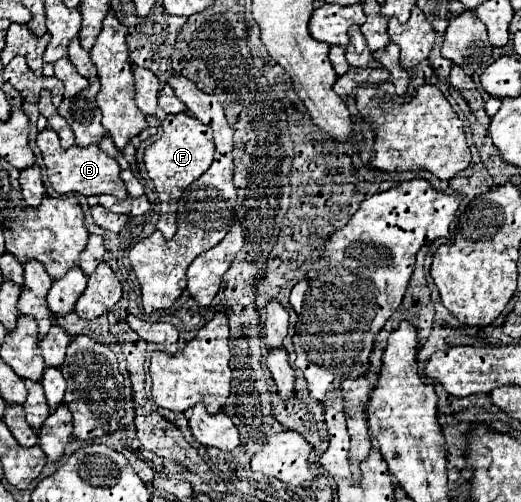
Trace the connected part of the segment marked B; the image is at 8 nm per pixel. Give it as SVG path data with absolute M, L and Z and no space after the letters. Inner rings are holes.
M42 130L36 138L36 146L42 152L44 158L44 166L48 172L48 180L52 184L52 188L58 194L72 194L78 192L82 196L100 196L100 194L112 194L120 200L124 200L128 196L124 182L120 180L120 166L114 158L106 156L98 146L88 146L88 148L80 148L80 146L72 146L68 150L64 150L60 146L58 134L54 130Z

